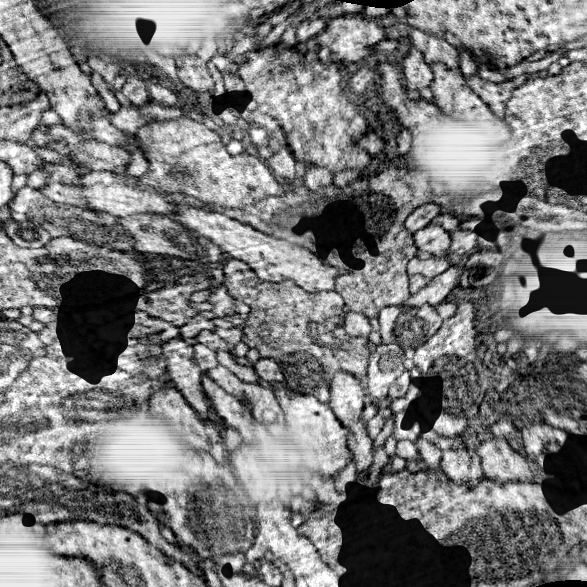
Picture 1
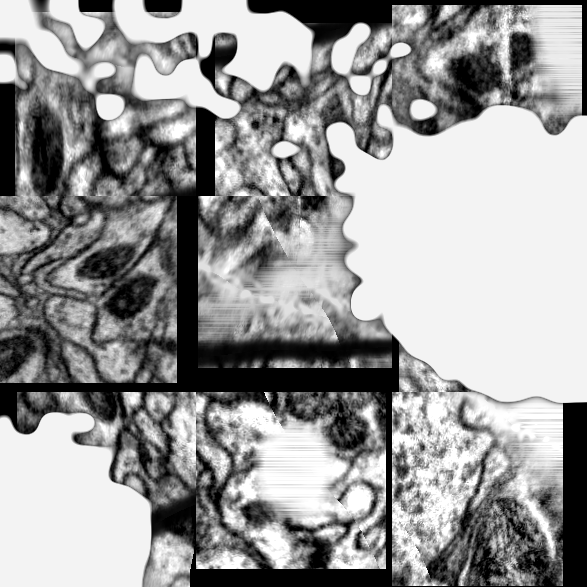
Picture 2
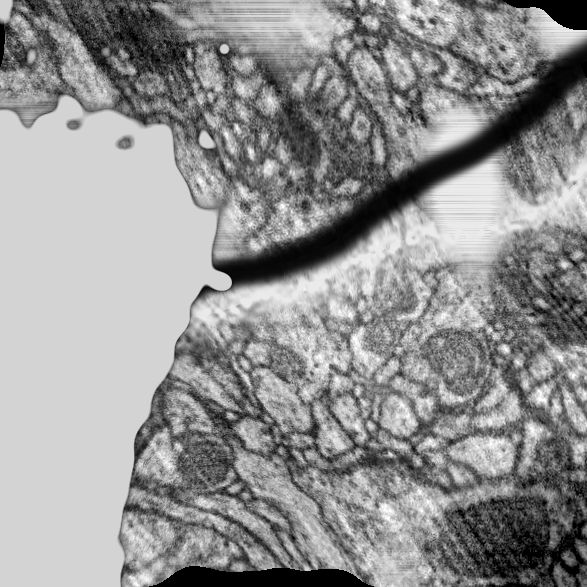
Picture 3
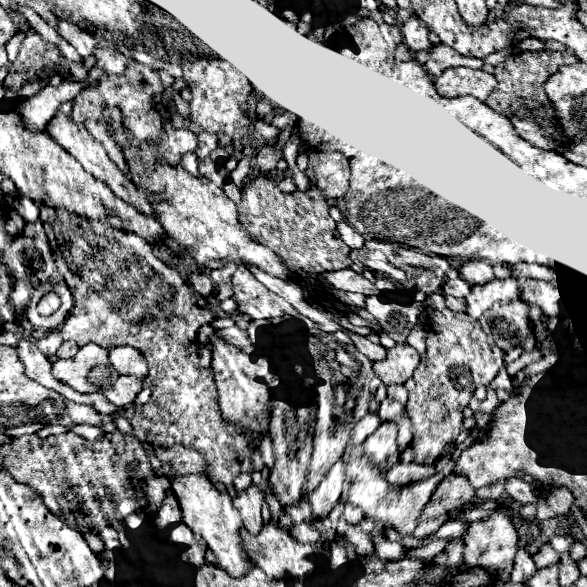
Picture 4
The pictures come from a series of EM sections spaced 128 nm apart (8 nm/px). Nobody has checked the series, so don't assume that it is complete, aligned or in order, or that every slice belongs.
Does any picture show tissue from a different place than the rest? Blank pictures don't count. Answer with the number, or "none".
2

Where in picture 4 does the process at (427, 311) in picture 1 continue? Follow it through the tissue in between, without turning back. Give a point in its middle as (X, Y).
(395, 317)

